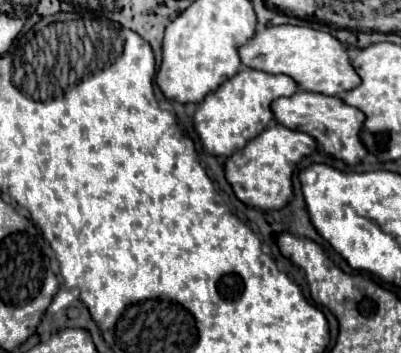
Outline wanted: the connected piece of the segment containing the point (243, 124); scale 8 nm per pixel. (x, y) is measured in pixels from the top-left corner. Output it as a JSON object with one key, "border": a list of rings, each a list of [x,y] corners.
{"border":[[[242,68],[218,90],[210,92],[194,112],[194,128],[204,150],[214,156],[230,156],[240,150],[244,142],[256,138],[256,134],[260,134],[274,122],[270,102],[280,96],[292,96],[296,88],[296,82],[288,76],[272,76],[262,70]]]}

